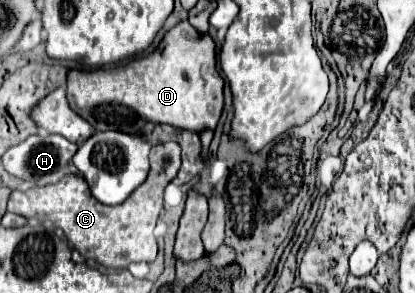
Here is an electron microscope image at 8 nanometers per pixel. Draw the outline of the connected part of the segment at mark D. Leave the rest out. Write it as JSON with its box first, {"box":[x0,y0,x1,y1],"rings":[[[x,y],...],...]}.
{"box":[66,22,224,134],"rings":[[[188,22],[172,28],[164,36],[160,50],[130,60],[126,66],[70,70],[66,90],[72,110],[96,130],[114,128],[126,134],[138,134],[144,128],[144,120],[200,134],[216,128],[224,108],[224,78],[216,68],[216,42]]]}

